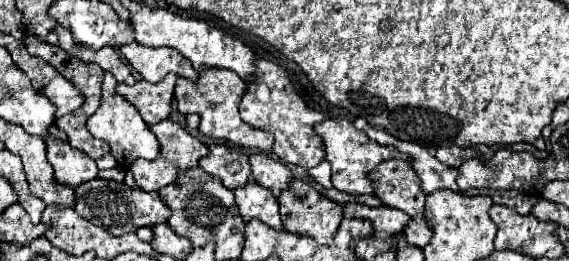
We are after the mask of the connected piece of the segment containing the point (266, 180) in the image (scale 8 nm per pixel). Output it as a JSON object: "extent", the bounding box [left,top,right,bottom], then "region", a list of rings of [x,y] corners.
{"extent":[249,152,293,194],"region":[[[257,152],[257,154],[249,156],[249,162],[251,162],[251,172],[253,172],[251,178],[259,186],[265,186],[265,188],[273,190],[275,194],[279,194],[279,192],[283,192],[291,186],[293,174],[279,160],[273,160],[271,156],[267,156],[263,152]]]}

